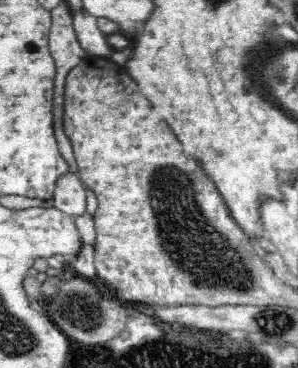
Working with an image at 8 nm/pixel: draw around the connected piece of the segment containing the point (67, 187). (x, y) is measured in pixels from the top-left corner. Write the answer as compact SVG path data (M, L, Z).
M66 171L59 174L54 181L52 206L72 216L86 213L86 188L82 185L76 172Z

